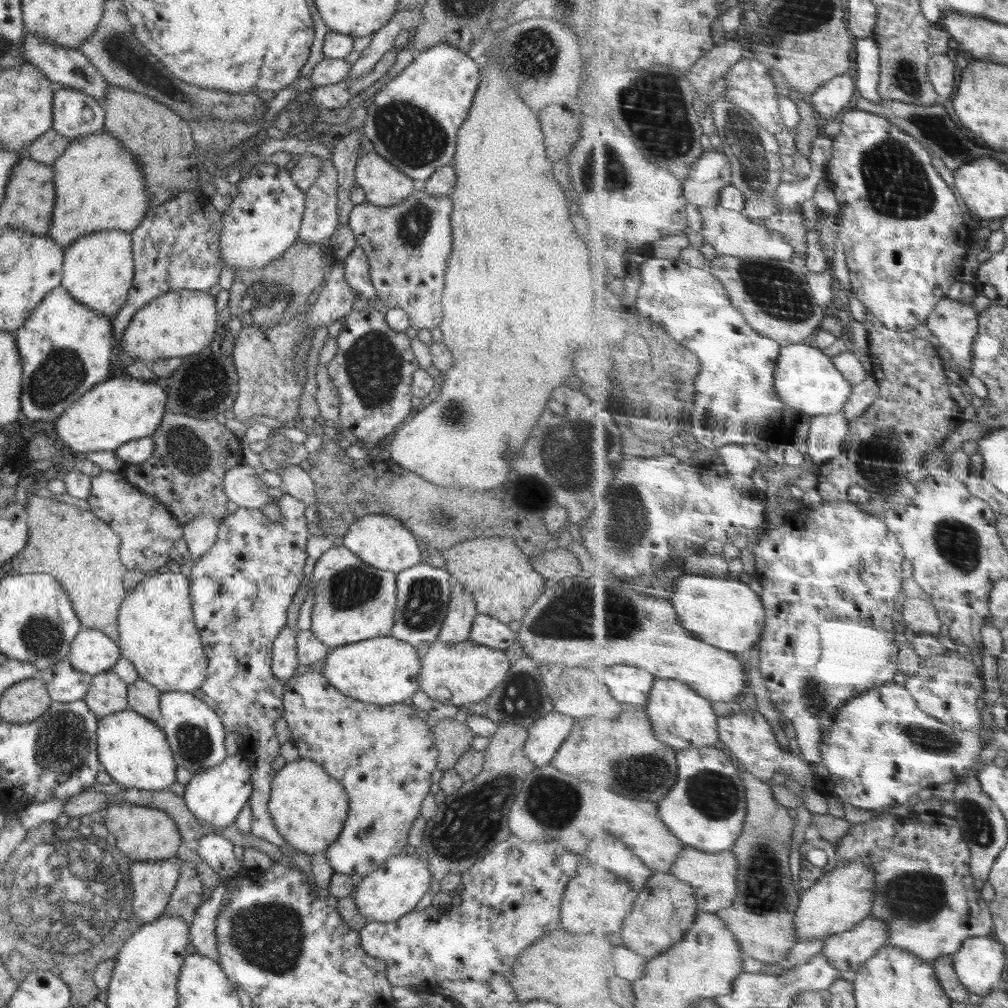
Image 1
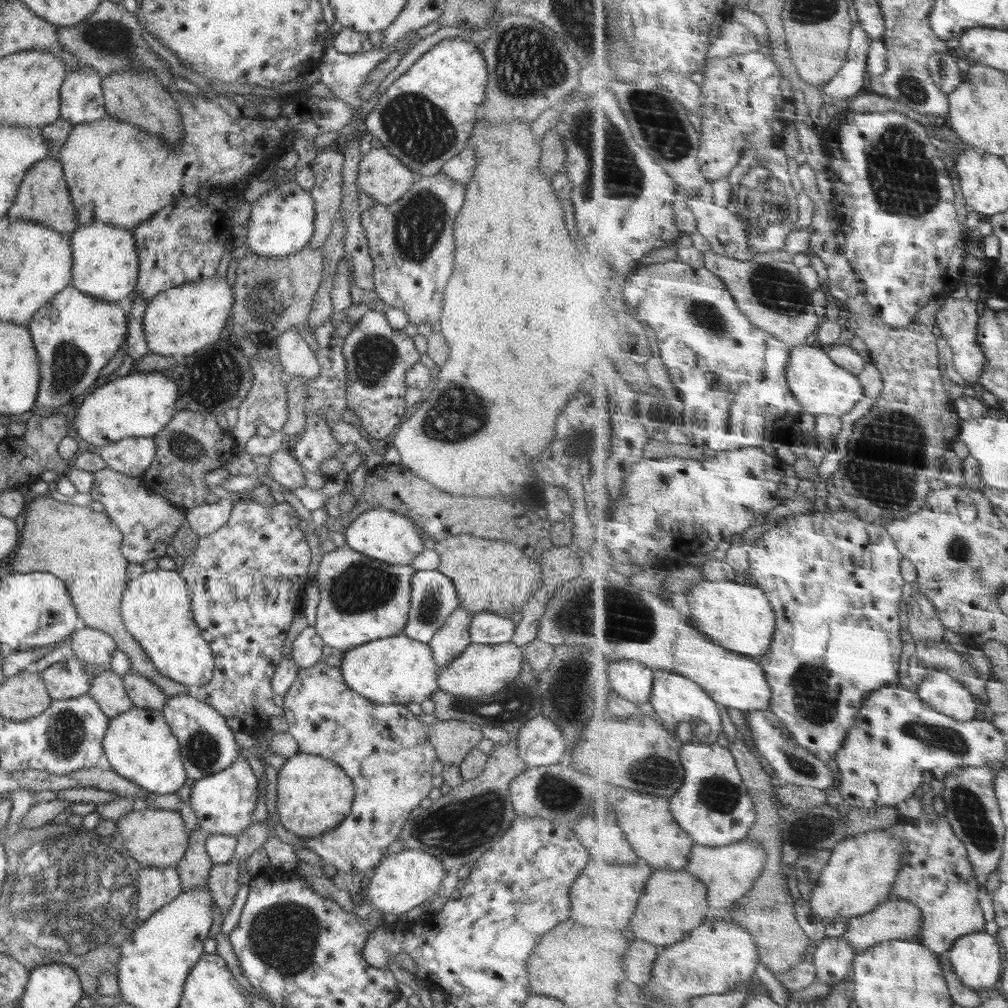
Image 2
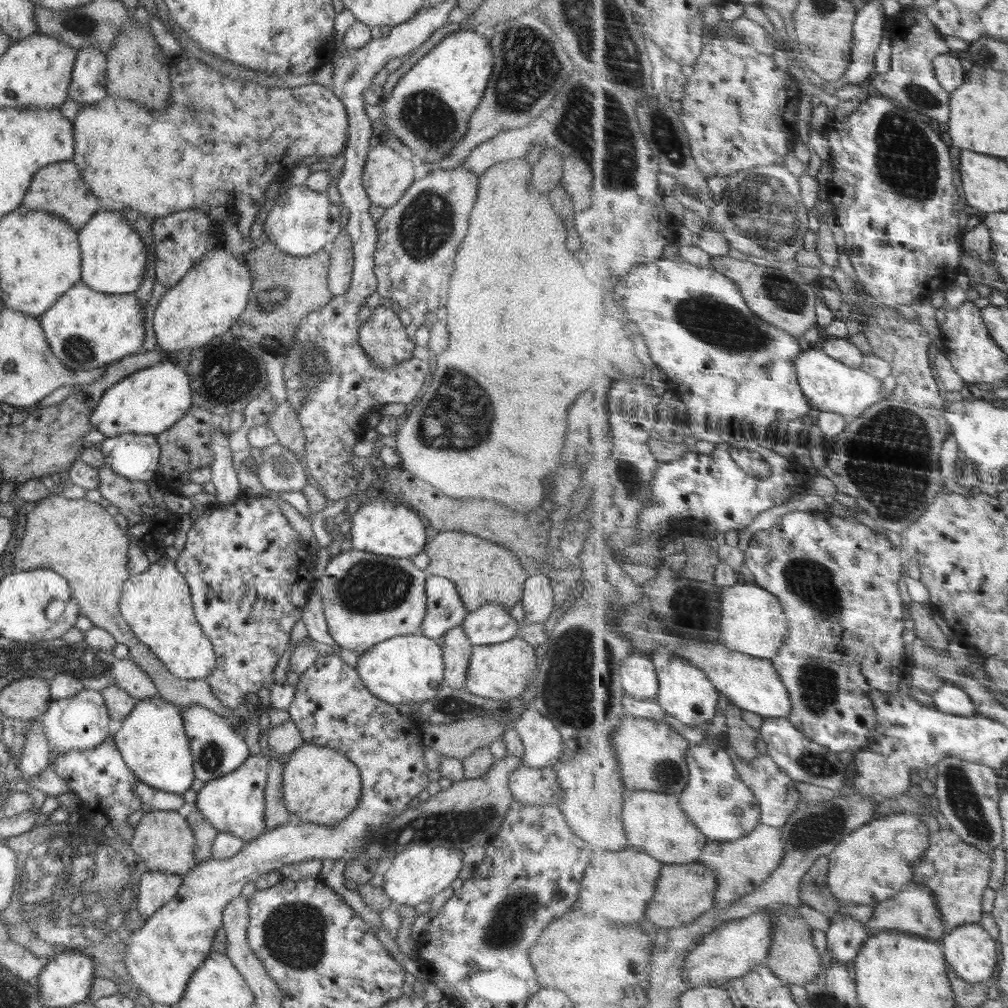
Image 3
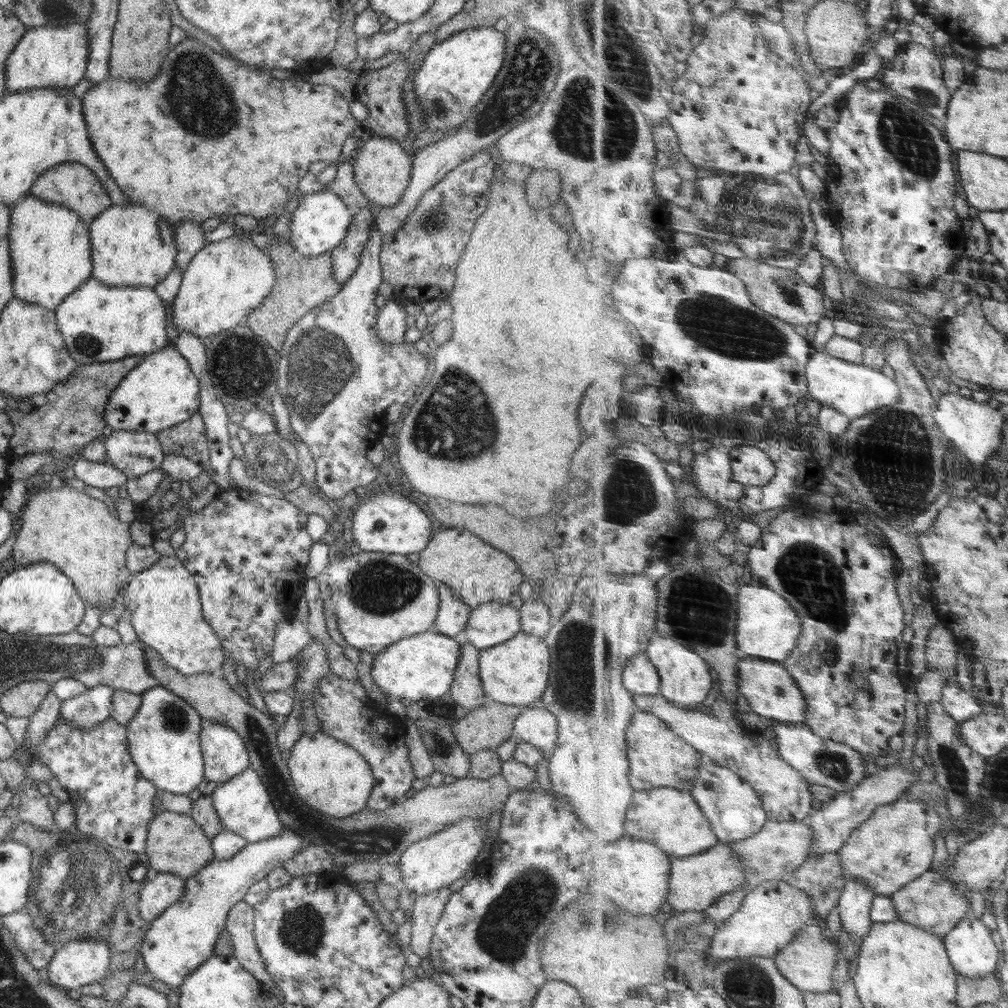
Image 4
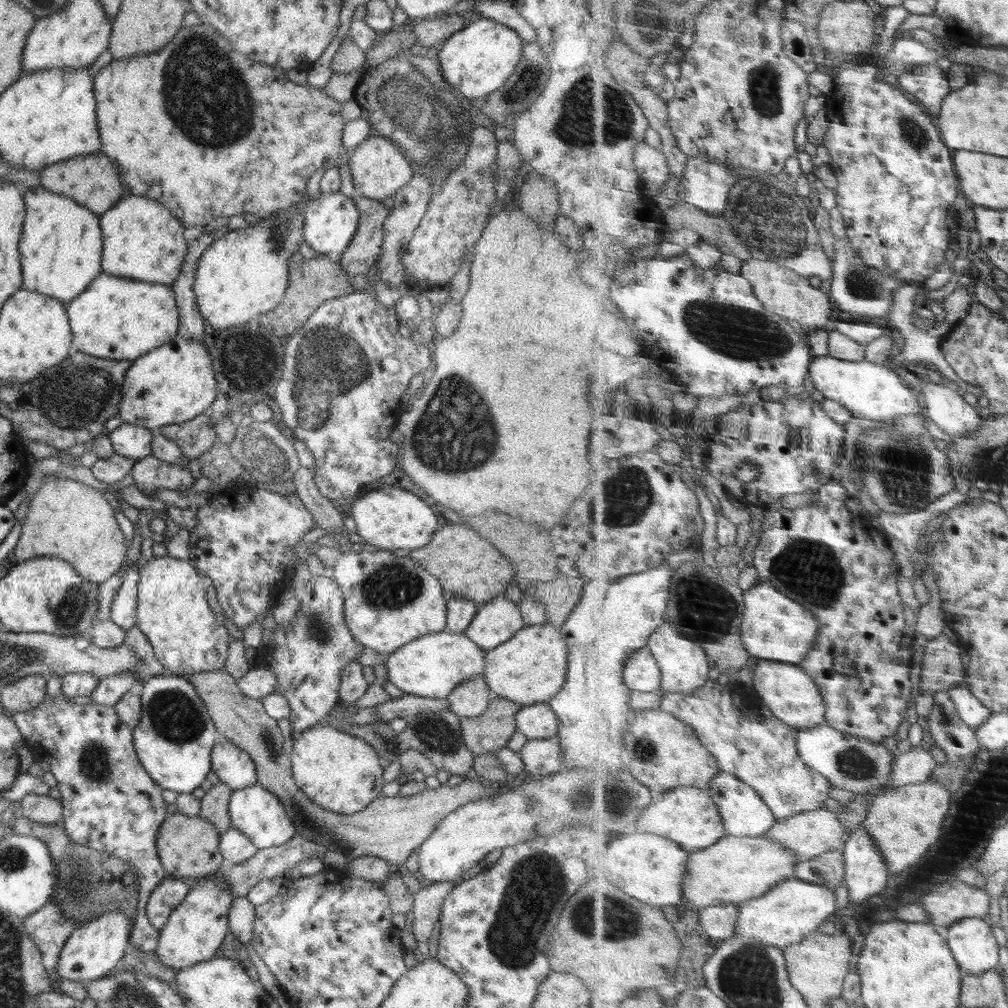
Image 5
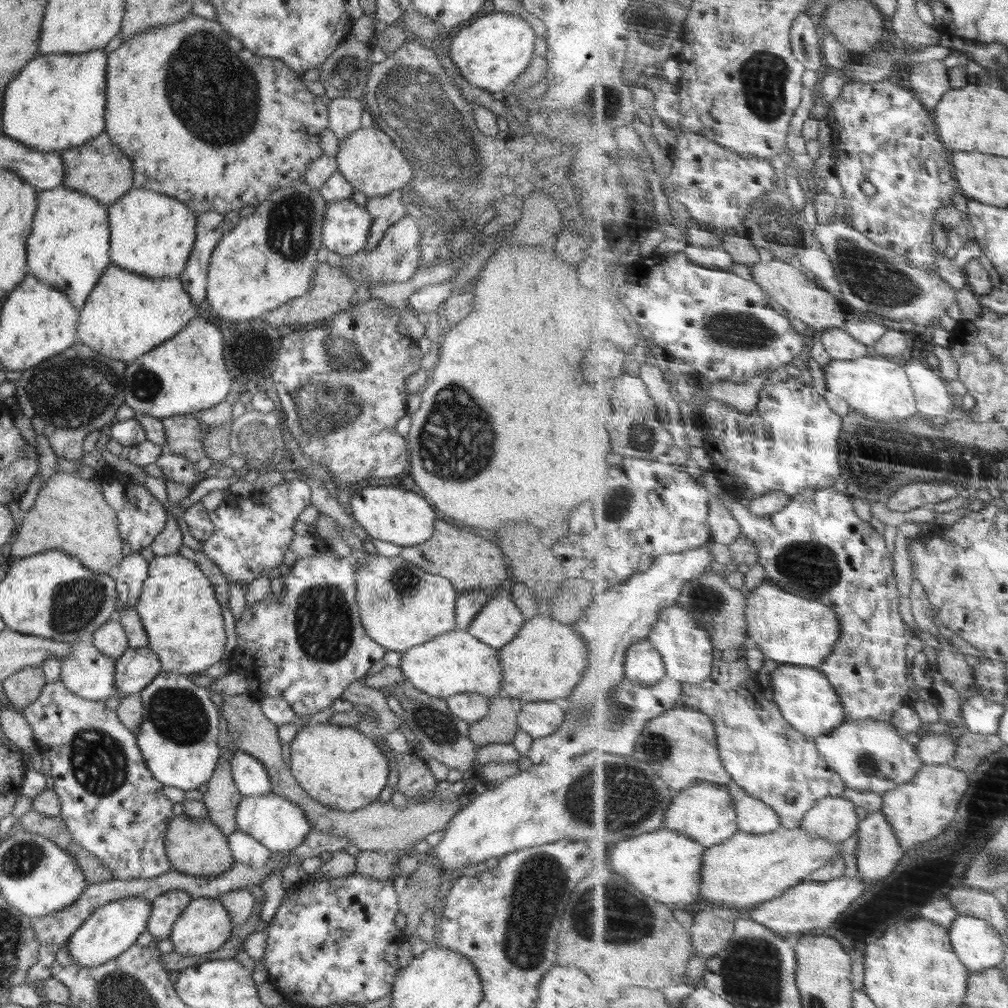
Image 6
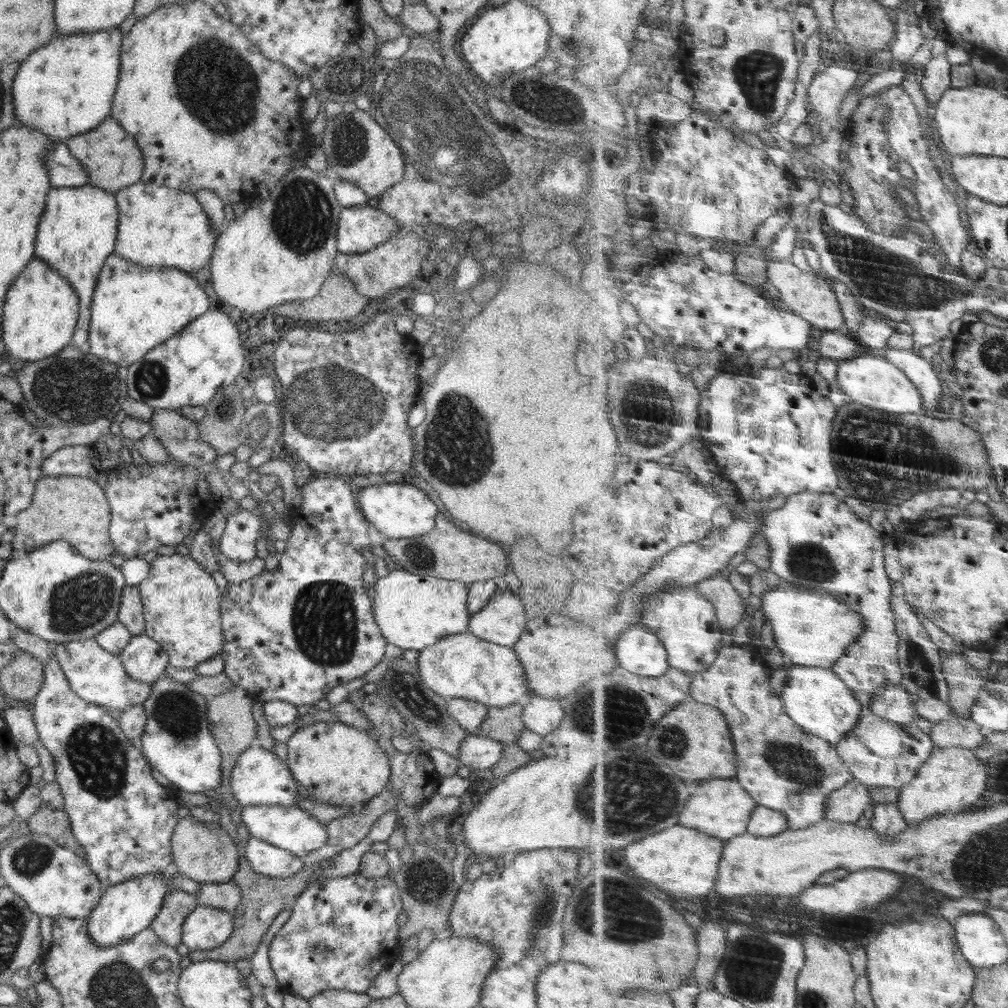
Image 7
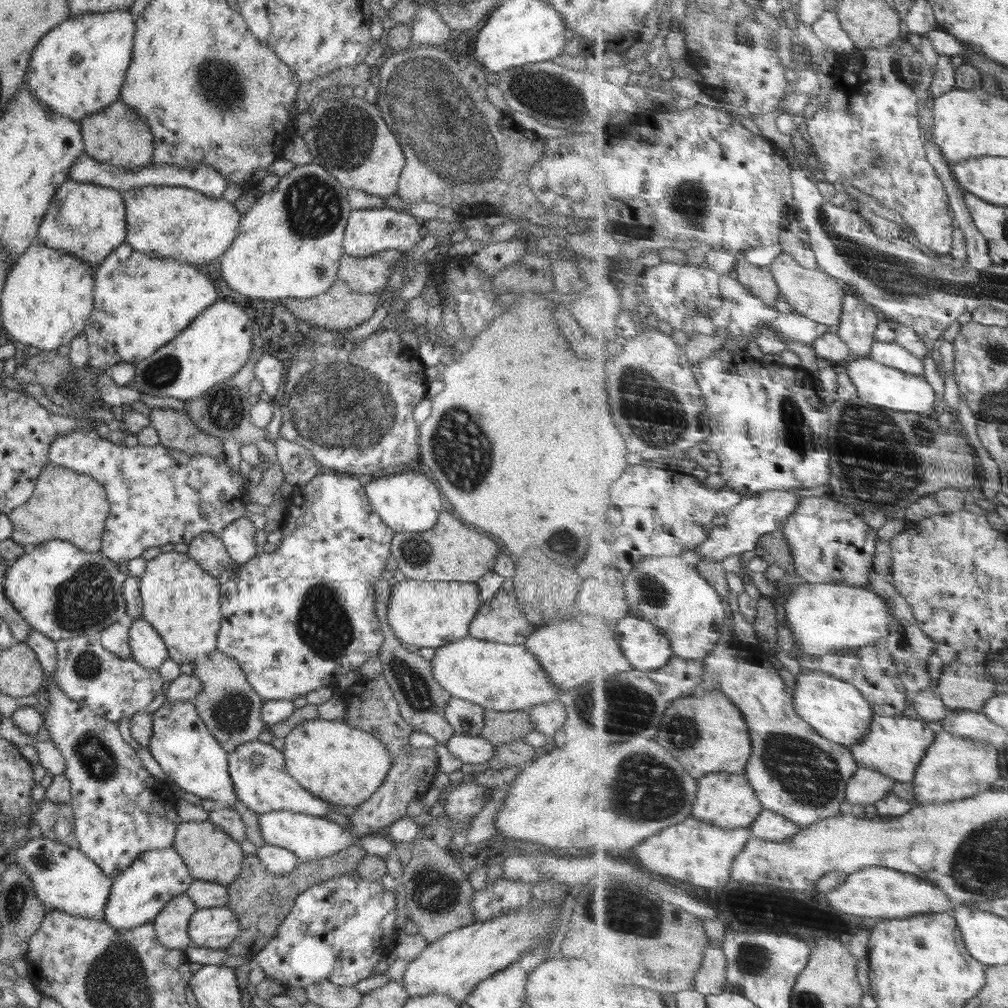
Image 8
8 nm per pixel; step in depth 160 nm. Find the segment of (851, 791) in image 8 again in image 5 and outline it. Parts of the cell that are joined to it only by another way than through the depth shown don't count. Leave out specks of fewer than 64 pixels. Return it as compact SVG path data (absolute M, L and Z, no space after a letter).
M825 806L820 810L812 810L789 819L779 820L765 835L774 842L781 842L791 848L800 863L808 862L828 851L844 848L847 844L846 829L838 813L828 810Z

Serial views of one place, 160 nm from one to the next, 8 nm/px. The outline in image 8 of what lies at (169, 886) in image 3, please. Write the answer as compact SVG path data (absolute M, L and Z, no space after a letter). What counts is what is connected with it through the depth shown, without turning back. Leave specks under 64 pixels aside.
M186 893L168 901L152 922L160 944L168 949L182 951L192 946L187 928L190 917L196 911L196 905Z

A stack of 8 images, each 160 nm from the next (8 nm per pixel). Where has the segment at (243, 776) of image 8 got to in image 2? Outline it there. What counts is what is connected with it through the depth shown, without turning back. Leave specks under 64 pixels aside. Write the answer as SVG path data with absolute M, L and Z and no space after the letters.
M194 693L168 697L162 711L172 734L180 743L180 758L188 777L196 781L206 778L228 768L236 757L240 757L240 748L234 739L235 731L215 708L197 699Z

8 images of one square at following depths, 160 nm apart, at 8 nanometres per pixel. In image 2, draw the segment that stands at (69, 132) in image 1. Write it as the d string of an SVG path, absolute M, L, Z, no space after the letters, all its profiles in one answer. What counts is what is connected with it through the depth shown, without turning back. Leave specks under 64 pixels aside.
M82 64L73 70L60 89L60 118L74 126L98 121L107 114L101 80L95 70Z

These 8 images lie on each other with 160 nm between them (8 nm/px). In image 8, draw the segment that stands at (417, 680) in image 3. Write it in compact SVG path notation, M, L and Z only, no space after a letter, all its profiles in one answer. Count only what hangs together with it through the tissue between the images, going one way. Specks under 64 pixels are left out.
M473 636L439 646L431 667L436 682L452 697L493 711L528 711L532 705L558 700L561 691L549 680L536 657L524 645L483 641Z

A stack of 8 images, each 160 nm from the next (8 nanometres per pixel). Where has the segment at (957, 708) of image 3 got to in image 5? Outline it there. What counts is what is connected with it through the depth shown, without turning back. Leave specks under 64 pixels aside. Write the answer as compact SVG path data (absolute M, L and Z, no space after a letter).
M967 684L949 690L950 696L955 700L961 717L974 729L985 725L995 713L992 707L986 706L984 702L973 694Z

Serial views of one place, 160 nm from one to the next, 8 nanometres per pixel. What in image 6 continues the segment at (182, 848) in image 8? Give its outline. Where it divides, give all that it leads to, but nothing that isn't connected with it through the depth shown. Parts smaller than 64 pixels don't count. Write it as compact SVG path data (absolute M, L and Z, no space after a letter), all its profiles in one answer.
M186 814L175 816L168 823L165 851L172 869L192 876L211 877L228 870L235 862L227 836L214 823L206 818L194 818Z

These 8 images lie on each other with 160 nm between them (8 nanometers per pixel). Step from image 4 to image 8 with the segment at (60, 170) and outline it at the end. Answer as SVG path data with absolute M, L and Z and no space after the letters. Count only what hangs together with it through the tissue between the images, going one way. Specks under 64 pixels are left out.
M117 100L96 114L89 114L80 122L82 142L86 155L111 166L121 166L125 170L138 170L151 164L155 152L152 131L148 121L144 121L131 106Z

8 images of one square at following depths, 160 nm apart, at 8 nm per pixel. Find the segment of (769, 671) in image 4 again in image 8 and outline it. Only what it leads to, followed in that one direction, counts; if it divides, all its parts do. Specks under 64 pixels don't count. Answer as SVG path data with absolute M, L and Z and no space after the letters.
M804 670L796 679L796 710L820 734L849 747L860 744L868 736L868 730L872 730L872 723L877 714L859 687L819 670Z

